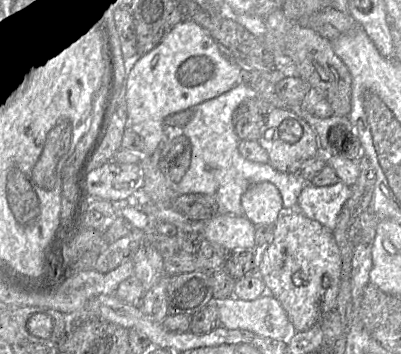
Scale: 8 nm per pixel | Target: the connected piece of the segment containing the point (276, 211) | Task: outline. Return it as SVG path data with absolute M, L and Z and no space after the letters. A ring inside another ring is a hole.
M270 182L252 185L241 198L244 216L255 226L275 225L285 211L282 197L277 187Z

